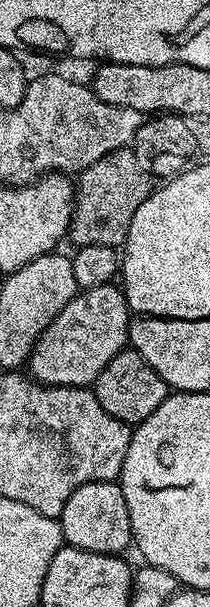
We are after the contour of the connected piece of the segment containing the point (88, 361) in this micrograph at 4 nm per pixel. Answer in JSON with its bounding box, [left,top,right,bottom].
[28,283,130,387]

